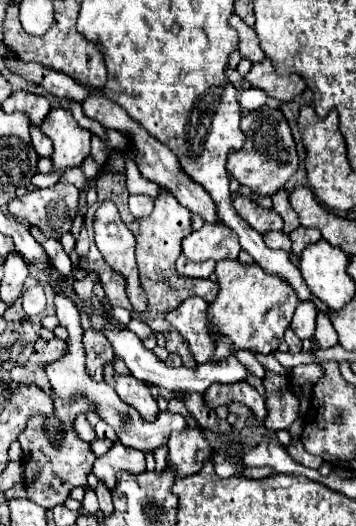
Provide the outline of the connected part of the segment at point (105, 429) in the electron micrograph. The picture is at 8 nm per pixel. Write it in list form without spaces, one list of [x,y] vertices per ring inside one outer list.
[[[90,420],[94,424],[96,430],[96,438],[108,438],[108,440],[116,440],[116,432],[102,420]]]

